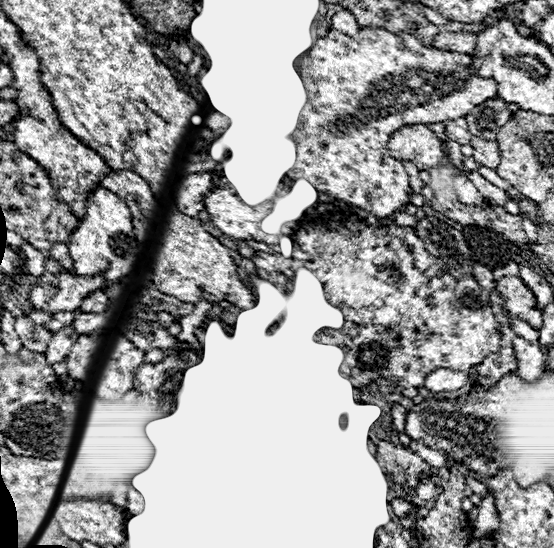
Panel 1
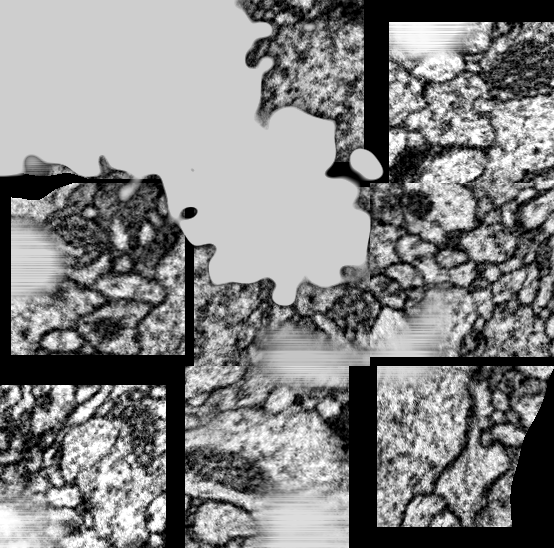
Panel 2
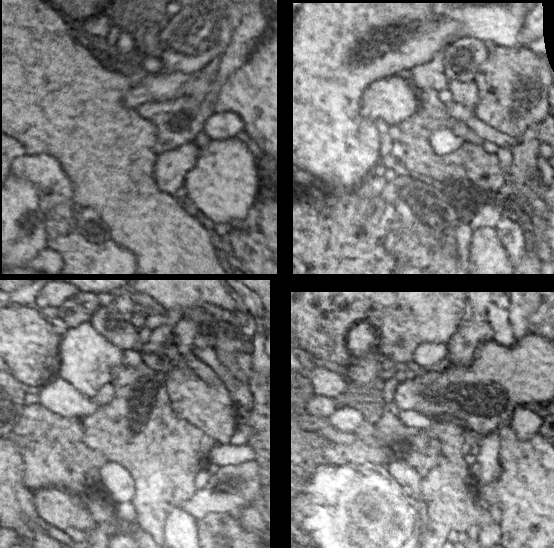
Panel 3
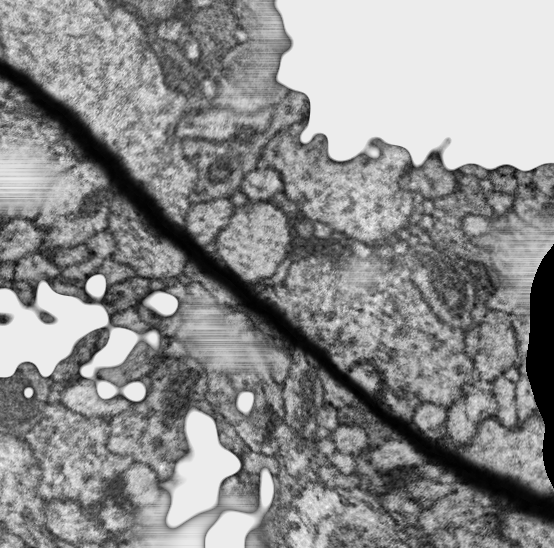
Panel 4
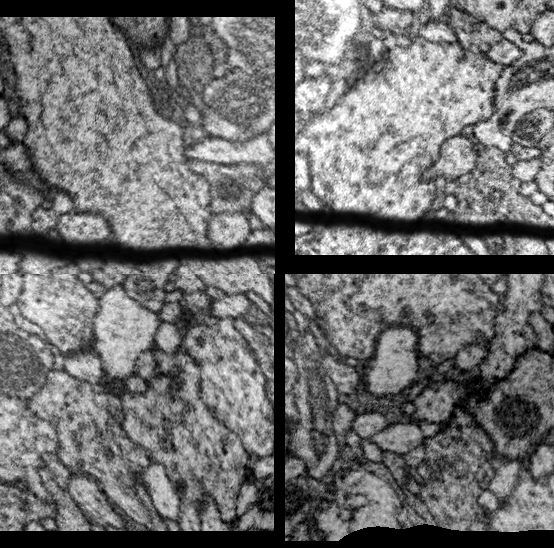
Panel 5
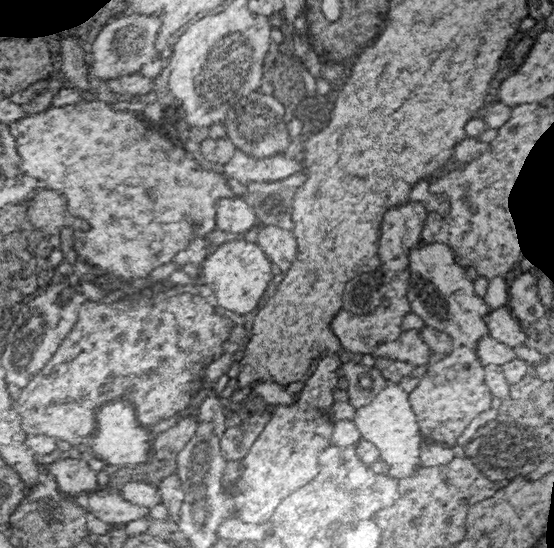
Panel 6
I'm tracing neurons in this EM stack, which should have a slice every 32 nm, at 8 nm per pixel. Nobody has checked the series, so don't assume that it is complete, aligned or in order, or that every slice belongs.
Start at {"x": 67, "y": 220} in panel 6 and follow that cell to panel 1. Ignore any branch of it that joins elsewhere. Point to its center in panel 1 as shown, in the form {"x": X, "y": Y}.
{"x": 423, "y": 148}

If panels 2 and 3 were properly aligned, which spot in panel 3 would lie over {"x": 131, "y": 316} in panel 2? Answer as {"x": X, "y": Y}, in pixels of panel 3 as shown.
{"x": 156, "y": 113}

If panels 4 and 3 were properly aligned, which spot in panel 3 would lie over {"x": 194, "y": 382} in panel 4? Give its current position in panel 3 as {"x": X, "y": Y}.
{"x": 154, "y": 392}

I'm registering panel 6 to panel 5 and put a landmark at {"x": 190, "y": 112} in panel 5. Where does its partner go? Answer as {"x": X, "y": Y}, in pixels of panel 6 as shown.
{"x": 296, "y": 125}

